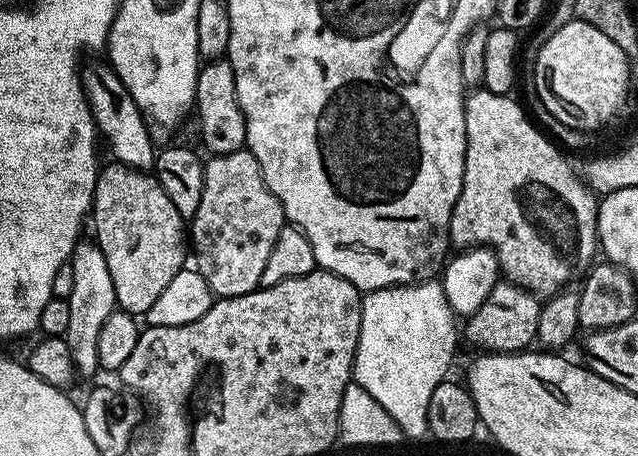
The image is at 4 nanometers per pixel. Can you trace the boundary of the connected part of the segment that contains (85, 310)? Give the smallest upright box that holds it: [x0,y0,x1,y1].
[64,245,117,376]

